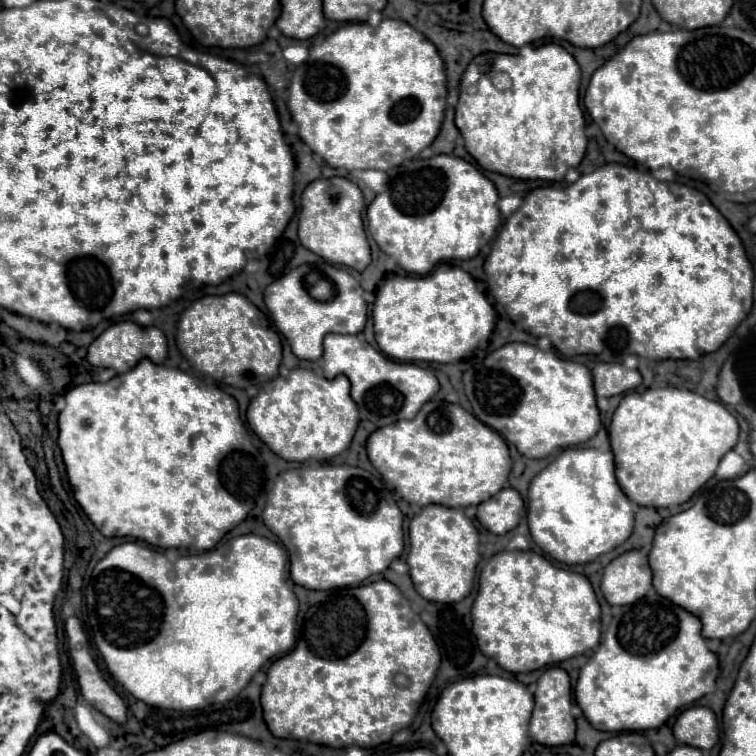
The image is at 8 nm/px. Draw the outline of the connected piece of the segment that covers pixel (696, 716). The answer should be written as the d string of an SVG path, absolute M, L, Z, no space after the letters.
M688 707L674 723L674 737L682 745L696 745L698 749L712 749L718 741L718 721L710 707Z

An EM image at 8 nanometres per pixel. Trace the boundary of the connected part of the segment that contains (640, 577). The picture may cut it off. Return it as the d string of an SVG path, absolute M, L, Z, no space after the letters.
M634 549L610 561L604 569L600 591L610 605L628 605L638 601L652 587L648 557Z

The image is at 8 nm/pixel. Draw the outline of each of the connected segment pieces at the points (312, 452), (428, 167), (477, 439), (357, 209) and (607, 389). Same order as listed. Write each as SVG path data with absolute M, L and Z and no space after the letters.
M292 369L288 377L276 377L250 401L246 419L250 429L282 459L330 459L348 449L358 427L358 409L350 397L350 381L340 375L326 379L310 369Z
M434 155L430 159L410 159L392 171L386 191L376 195L368 205L368 229L378 247L392 257L404 271L426 275L432 267L446 259L472 259L478 255L496 233L500 225L500 211L496 207L498 191L494 183L484 177L474 165L452 155Z
M436 399L424 403L414 419L376 429L366 441L366 451L384 481L402 499L420 507L430 503L446 507L480 505L504 487L512 469L508 445L494 429L460 405Z
M344 177L312 181L302 193L302 213L298 221L300 243L330 263L364 271L372 261L368 237L362 223L364 207L366 205L362 191L352 181Z
M598 363L592 369L594 391L598 397L612 397L636 389L642 383L638 371L630 371L620 363Z

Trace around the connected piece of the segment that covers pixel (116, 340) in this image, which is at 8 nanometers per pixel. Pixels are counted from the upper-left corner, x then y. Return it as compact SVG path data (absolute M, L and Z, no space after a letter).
M120 321L110 325L100 337L92 341L92 345L88 347L88 363L96 367L112 367L118 373L124 373L124 371L130 371L142 359L150 359L152 363L164 363L166 353L168 353L166 337L160 329L142 327L132 321Z

